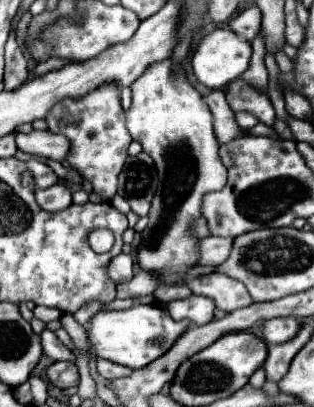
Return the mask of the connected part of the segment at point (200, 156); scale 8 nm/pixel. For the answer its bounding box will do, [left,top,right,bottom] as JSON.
[126,59,226,285]

